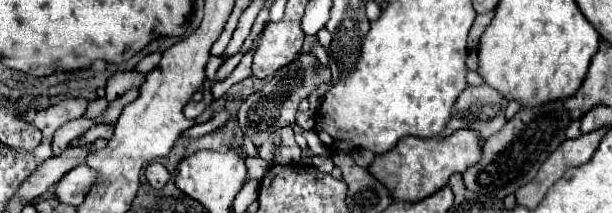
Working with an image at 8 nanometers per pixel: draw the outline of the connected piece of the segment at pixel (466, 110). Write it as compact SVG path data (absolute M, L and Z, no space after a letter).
M487 84L475 88L467 86L453 106L453 114L445 128L445 134L453 134L461 128L471 128L479 132L481 140L487 140L507 124L505 108L507 100L495 88Z

